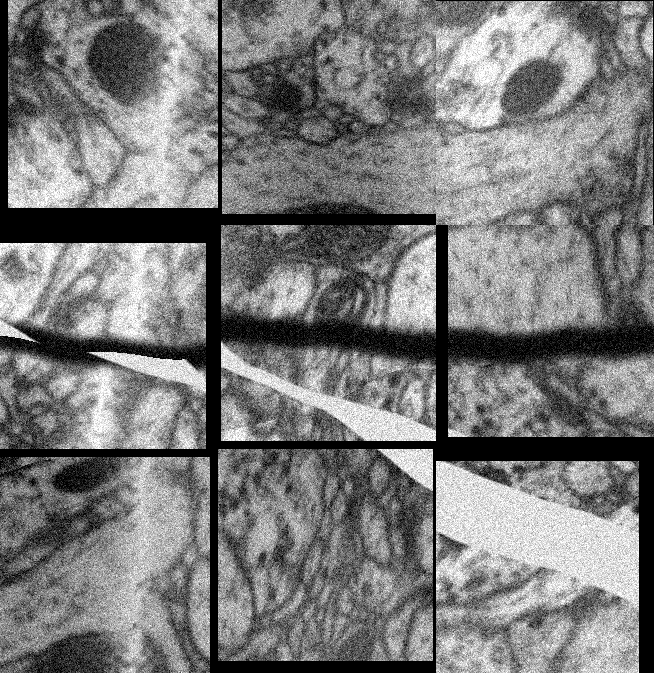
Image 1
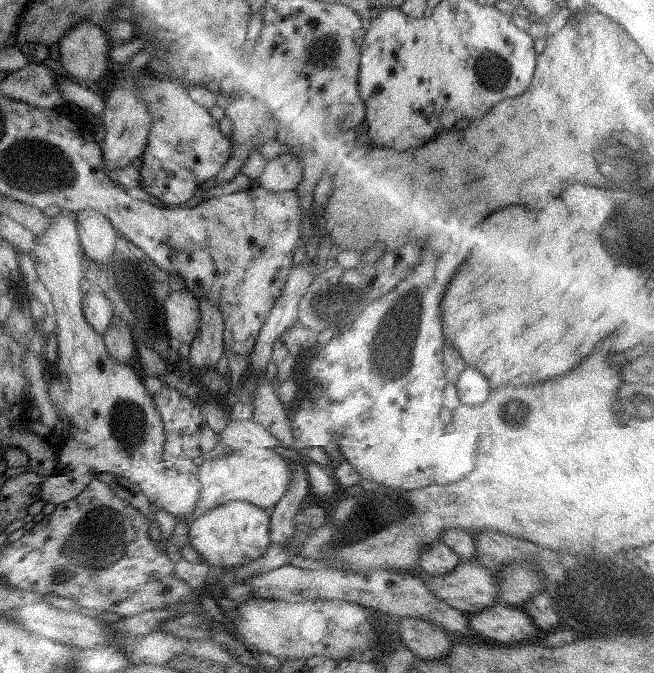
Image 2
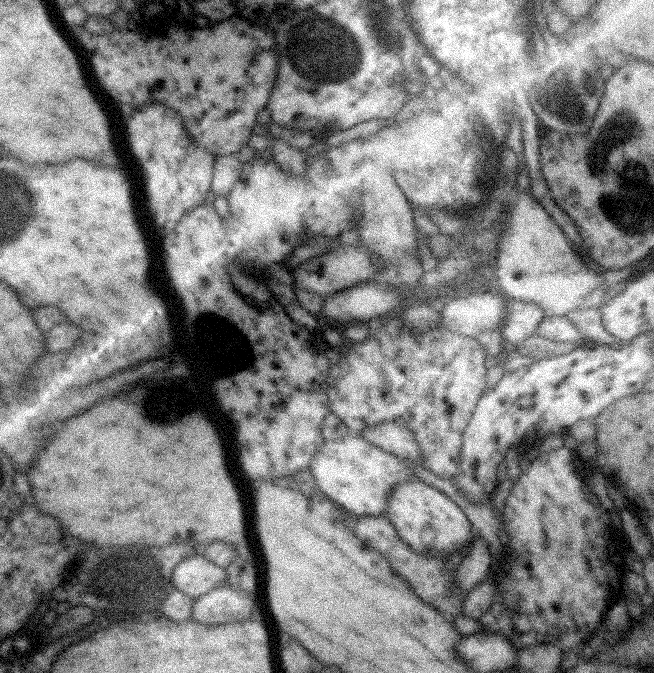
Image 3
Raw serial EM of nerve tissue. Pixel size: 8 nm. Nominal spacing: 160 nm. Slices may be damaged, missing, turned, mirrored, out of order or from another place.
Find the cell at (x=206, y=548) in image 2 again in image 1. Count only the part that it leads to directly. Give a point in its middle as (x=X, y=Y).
(x=225, y=606)

